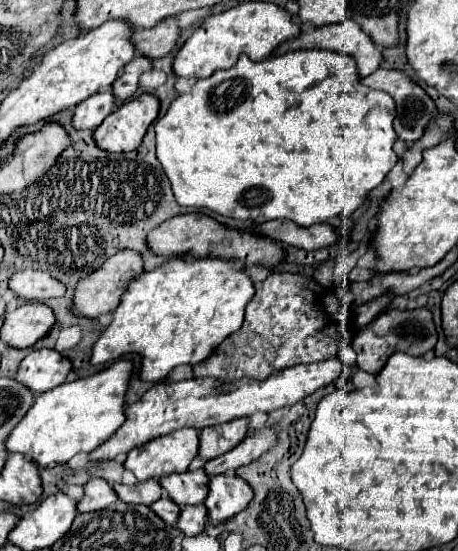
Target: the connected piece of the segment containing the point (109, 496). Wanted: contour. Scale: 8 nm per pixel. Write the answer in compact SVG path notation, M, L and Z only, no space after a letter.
M92 478L86 486L84 486L84 496L78 502L78 512L96 512L96 510L104 510L110 504L114 504L118 498L114 494L114 490L108 486L106 480L102 478Z

